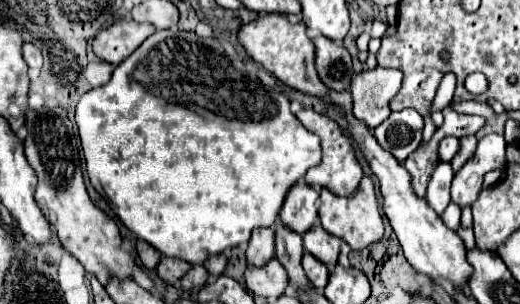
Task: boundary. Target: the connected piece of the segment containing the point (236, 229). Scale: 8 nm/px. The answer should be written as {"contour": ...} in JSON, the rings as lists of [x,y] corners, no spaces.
{"contour":[[[177,28],[157,30],[127,60],[123,60],[115,68],[111,80],[105,86],[89,90],[77,104],[75,120],[79,126],[79,138],[81,138],[81,146],[85,152],[87,174],[89,174],[93,188],[97,190],[97,184],[99,184],[111,210],[141,240],[149,242],[163,256],[175,256],[179,260],[187,260],[189,264],[205,262],[207,256],[211,256],[211,254],[221,254],[227,248],[247,242],[251,232],[259,226],[273,226],[273,222],[279,214],[279,208],[283,204],[283,198],[285,198],[287,190],[291,188],[291,184],[295,184],[299,178],[303,178],[305,172],[311,166],[319,164],[319,160],[321,160],[319,136],[315,136],[311,130],[307,130],[295,118],[295,114],[291,114],[287,96],[273,88],[273,78],[267,76],[265,70],[257,62],[253,62],[251,58],[247,58],[243,54],[235,54],[235,56],[227,58],[223,46],[217,40],[197,38],[195,32],[183,32]]]}

